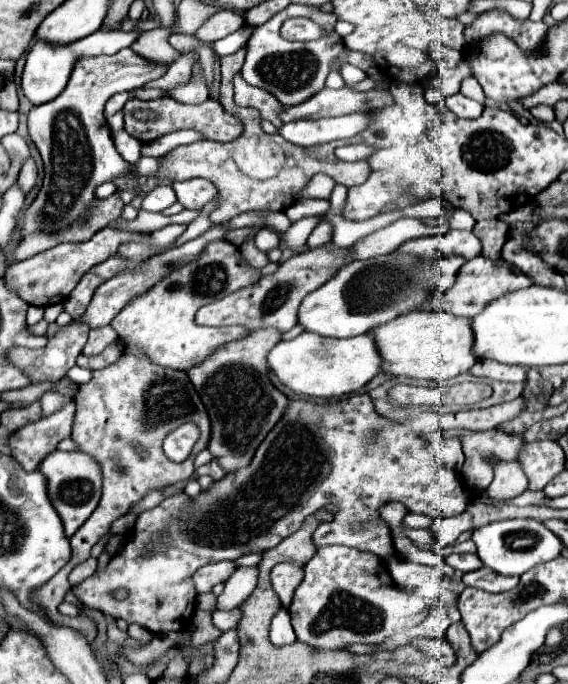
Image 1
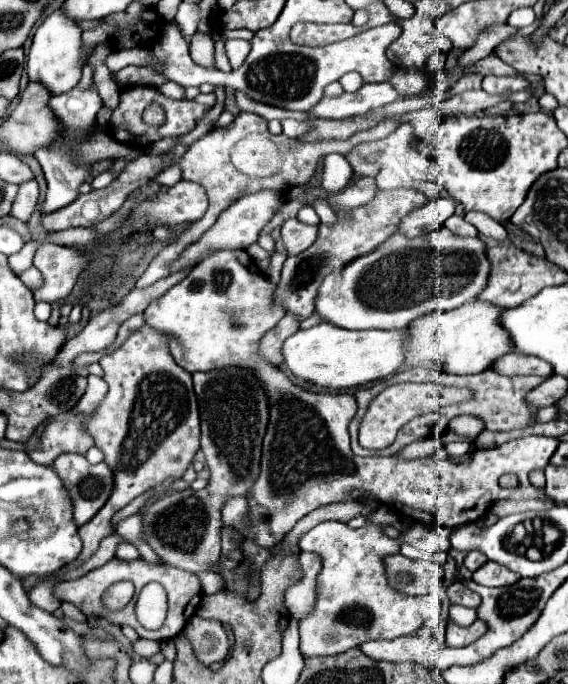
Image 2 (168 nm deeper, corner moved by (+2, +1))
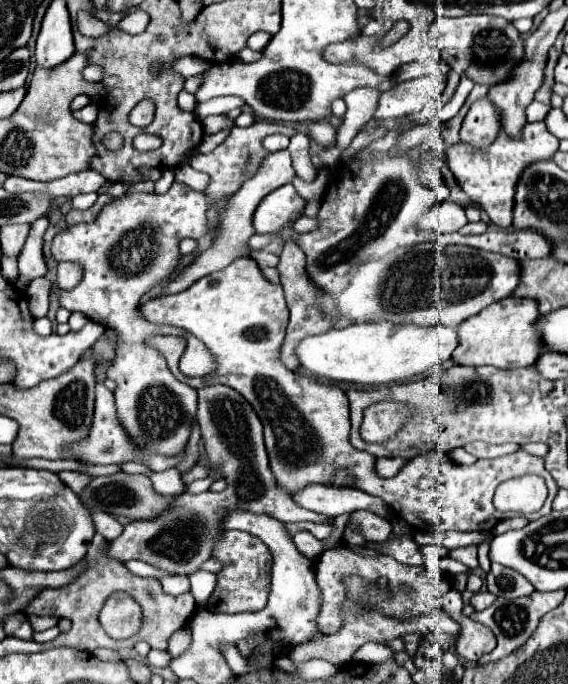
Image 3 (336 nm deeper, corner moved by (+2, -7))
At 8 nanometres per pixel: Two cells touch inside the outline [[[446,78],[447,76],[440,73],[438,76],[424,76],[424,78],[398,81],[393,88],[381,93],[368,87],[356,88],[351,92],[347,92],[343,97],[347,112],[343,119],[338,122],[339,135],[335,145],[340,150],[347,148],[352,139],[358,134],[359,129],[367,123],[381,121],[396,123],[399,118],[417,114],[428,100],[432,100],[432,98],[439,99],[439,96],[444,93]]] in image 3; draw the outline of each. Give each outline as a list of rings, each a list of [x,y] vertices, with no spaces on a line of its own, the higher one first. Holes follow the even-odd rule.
[[[424,76],[407,81],[398,81],[393,88],[380,93],[373,111],[374,122],[392,122],[417,114],[422,106],[432,100],[439,99],[444,93],[447,76]]]
[[[368,87],[356,88],[344,95],[347,112],[338,122],[339,135],[335,143],[340,150],[350,145],[361,127],[374,122],[373,111],[377,105],[377,97],[380,97],[380,92]]]

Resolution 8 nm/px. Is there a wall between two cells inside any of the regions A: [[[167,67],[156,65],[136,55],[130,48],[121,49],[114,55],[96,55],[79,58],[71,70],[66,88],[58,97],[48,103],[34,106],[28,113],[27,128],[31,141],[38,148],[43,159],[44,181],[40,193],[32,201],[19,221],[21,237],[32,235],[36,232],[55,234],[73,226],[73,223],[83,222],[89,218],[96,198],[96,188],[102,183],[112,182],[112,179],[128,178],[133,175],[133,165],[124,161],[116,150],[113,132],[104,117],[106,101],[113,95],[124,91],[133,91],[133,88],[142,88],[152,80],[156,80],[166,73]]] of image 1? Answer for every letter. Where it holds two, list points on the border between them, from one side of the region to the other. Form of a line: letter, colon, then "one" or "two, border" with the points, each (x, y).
A: one

